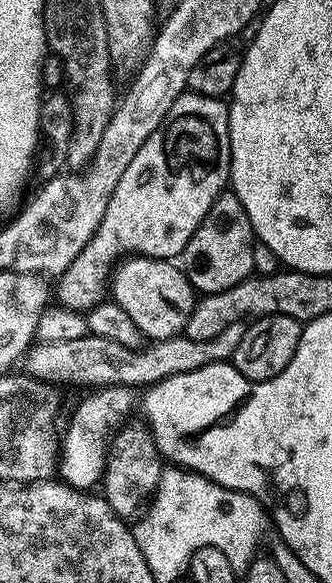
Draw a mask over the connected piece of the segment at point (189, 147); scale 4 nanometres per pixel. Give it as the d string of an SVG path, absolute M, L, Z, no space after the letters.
M186 91L175 99L175 103L171 103L163 121L135 151L131 163L127 163L127 169L123 171L115 191L111 191L107 211L103 211L103 219L87 247L83 247L83 251L75 255L71 267L56 278L57 305L69 311L90 311L104 302L111 289L109 280L114 275L115 266L126 255L180 258L183 247L187 247L207 211L211 211L211 203L226 192L229 184L229 106L220 97L204 97Z

